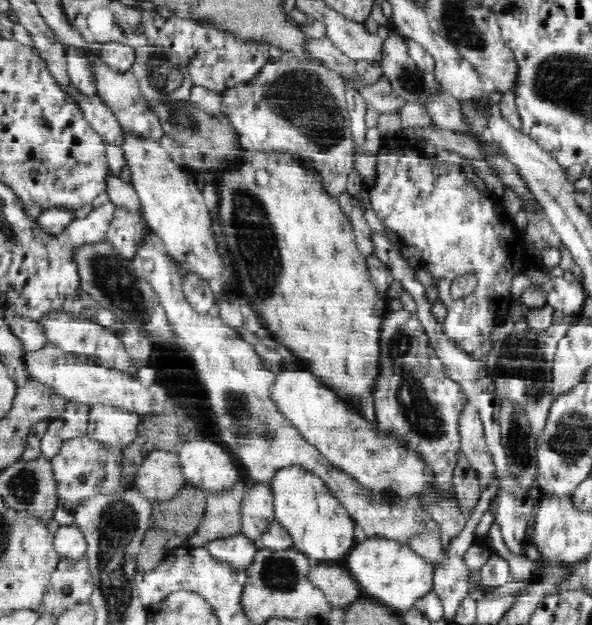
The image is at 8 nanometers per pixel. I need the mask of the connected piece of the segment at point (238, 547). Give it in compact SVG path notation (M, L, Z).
M242 533L226 538L212 538L198 547L204 547L217 562L227 563L240 569L247 569L257 550L255 543L249 541Z

